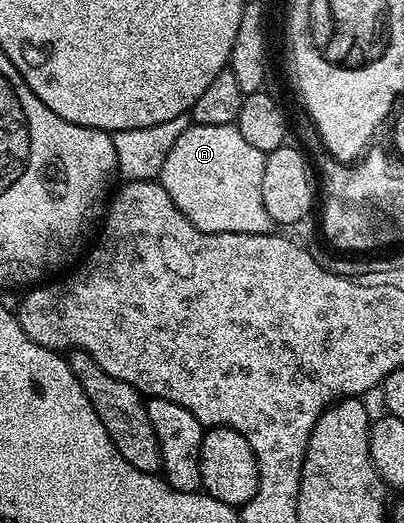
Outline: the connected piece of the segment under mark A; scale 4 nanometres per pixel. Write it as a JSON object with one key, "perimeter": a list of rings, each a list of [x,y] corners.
{"perimeter":[[[190,125],[188,130],[183,132],[183,136],[179,136],[179,140],[175,140],[175,148],[171,148],[171,152],[167,156],[167,164],[163,164],[161,169],[160,184],[169,194],[171,200],[179,208],[179,212],[183,212],[183,216],[187,216],[187,220],[191,220],[191,224],[195,224],[195,228],[199,228],[208,234],[222,234],[223,232],[235,232],[236,234],[272,234],[275,230],[275,224],[271,220],[271,216],[267,216],[267,212],[263,208],[263,168],[265,167],[266,151],[254,148],[252,144],[247,144],[247,140],[243,140],[243,132],[239,132],[236,125],[231,126],[198,126]]]}

